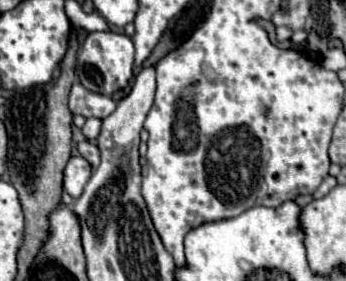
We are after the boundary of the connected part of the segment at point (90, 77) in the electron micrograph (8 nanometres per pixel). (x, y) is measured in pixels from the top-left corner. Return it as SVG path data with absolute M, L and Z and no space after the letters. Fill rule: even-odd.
M96 31L96 33L88 33L84 45L78 51L76 75L86 89L94 93L112 95L114 91L128 85L132 77L132 61L134 61L134 43L126 33Z

